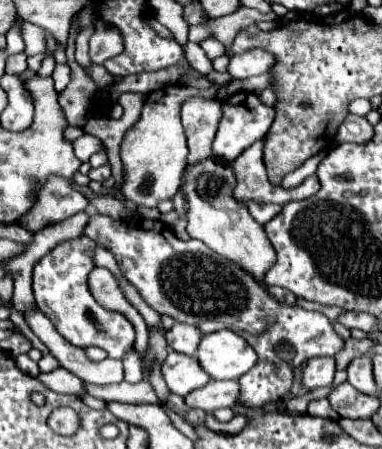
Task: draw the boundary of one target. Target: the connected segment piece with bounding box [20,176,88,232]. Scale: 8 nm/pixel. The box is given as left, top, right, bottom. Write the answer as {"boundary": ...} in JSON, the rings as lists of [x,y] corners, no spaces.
{"boundary":[[[50,176],[44,186],[40,188],[38,202],[32,206],[28,214],[22,218],[22,226],[30,232],[36,232],[48,224],[62,222],[64,218],[82,212],[86,208],[88,200],[72,188],[70,178]]]}

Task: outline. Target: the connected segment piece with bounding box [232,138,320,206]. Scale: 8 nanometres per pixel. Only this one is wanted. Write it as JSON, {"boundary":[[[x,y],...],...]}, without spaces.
{"boundary":[[[260,138],[256,144],[246,148],[236,158],[236,162],[232,162],[232,170],[234,170],[234,176],[236,176],[234,198],[240,204],[248,206],[250,202],[286,204],[286,202],[292,202],[292,200],[304,200],[308,196],[312,196],[320,188],[320,180],[318,180],[316,174],[308,176],[300,186],[290,188],[290,190],[284,190],[284,188],[268,182],[266,166],[262,162],[264,140],[266,138]]]}

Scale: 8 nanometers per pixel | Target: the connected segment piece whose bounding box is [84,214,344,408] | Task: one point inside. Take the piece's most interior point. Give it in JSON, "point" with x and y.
{"point":[185,280]}

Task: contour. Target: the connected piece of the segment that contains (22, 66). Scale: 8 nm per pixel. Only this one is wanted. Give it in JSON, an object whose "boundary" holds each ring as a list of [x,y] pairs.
{"boundary":[[[16,54],[16,56],[12,56],[12,58],[8,60],[6,74],[18,76],[18,74],[22,74],[26,68],[28,68],[28,64],[26,64],[26,54]]]}

